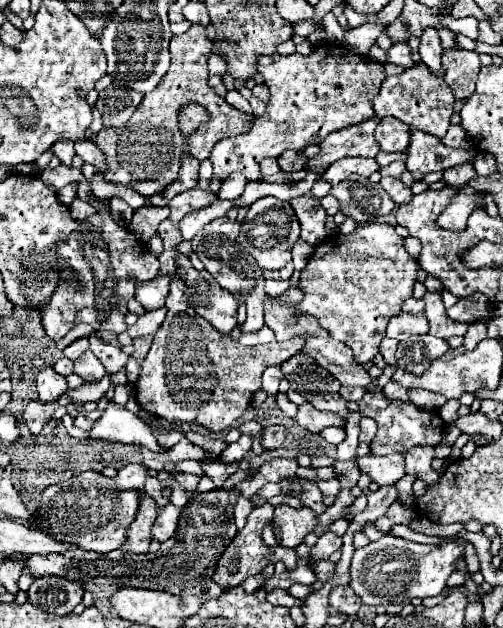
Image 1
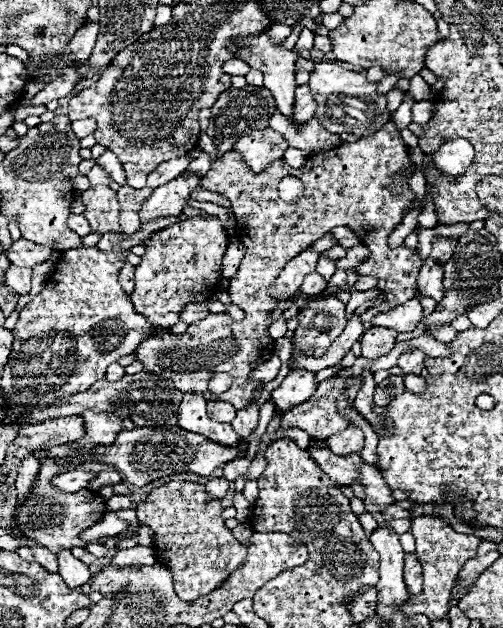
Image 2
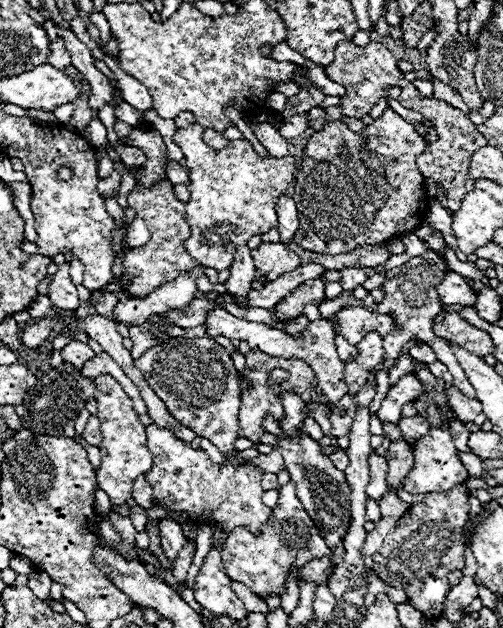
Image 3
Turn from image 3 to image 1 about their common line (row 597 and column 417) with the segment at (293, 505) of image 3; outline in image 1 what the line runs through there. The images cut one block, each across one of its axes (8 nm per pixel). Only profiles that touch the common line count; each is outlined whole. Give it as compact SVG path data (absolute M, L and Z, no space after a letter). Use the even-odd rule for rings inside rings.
M358 224L352 234L332 234L316 246L300 276L304 298L296 310L314 316L334 340L352 348L356 362L368 364L380 350L388 320L412 296L418 268L392 224Z

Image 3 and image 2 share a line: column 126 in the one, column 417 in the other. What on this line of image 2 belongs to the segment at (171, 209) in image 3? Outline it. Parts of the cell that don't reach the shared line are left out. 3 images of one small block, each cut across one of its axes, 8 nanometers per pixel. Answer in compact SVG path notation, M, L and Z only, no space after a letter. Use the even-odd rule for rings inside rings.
M392 122L384 124L378 132L362 138L360 142L346 142L334 150L314 154L300 170L290 168L284 160L276 160L268 166L268 170L254 174L242 160L226 162L224 154L212 164L212 170L200 180L200 186L222 194L234 206L238 236L244 244L246 256L240 270L230 280L228 292L232 302L244 308L246 318L236 322L224 314L212 314L198 324L190 324L182 336L176 336L170 330L152 332L134 352L136 360L144 366L144 372L154 372L172 380L174 388L182 394L200 392L208 402L222 400L234 404L238 410L244 408L252 392L260 386L258 380L248 382L248 376L274 352L274 340L268 336L268 326L272 324L270 310L278 304L278 300L266 294L268 286L276 280L288 260L298 256L336 226L346 226L356 232L360 244L370 250L370 256L356 266L356 272L374 276L386 284L386 304L398 306L414 298L418 294L416 276L420 272L422 258L418 250L388 246L388 236L402 222L406 210L412 210L410 206L416 200L416 194L406 182L400 194L390 190L394 176L408 168L412 168L408 146L402 142L400 132ZM284 176L296 176L304 184L304 196L294 204L284 202L278 196L278 182ZM216 372L232 376L232 388L224 394L212 394L208 390L208 380Z

